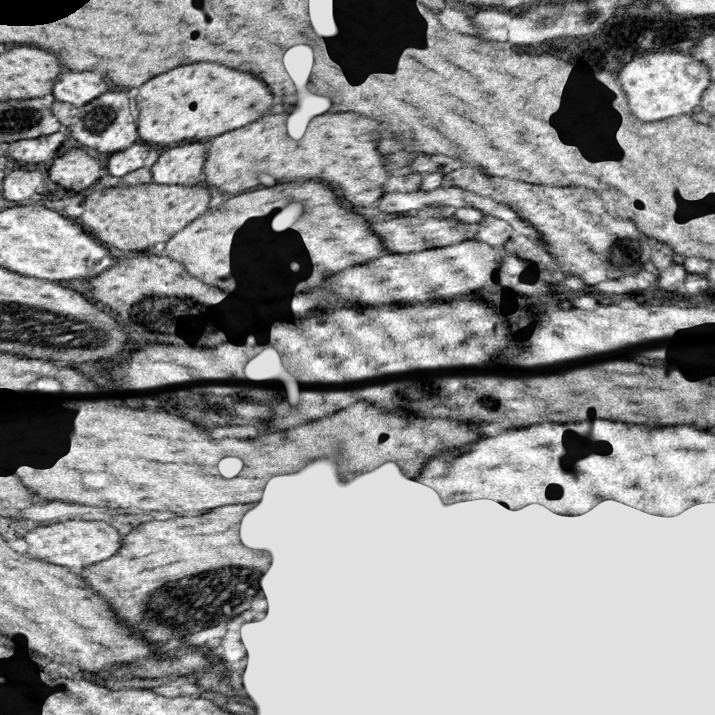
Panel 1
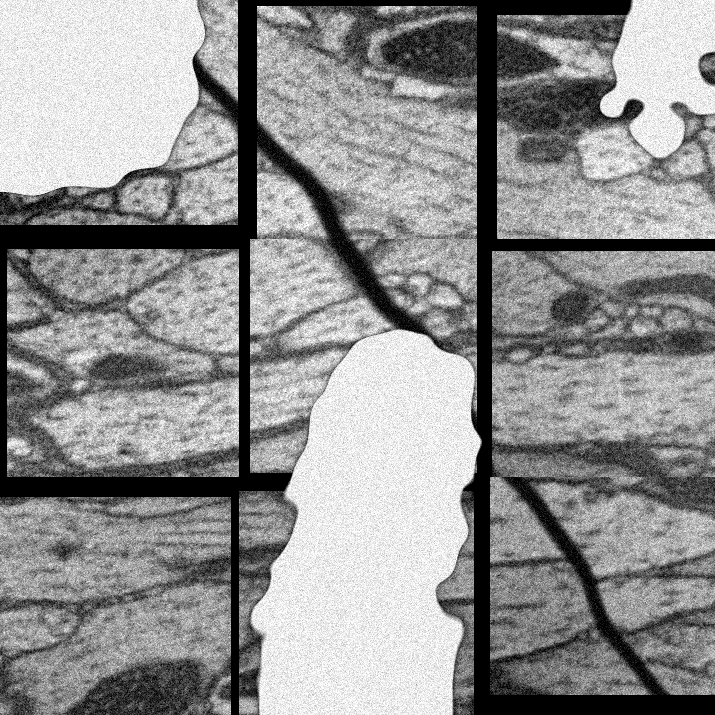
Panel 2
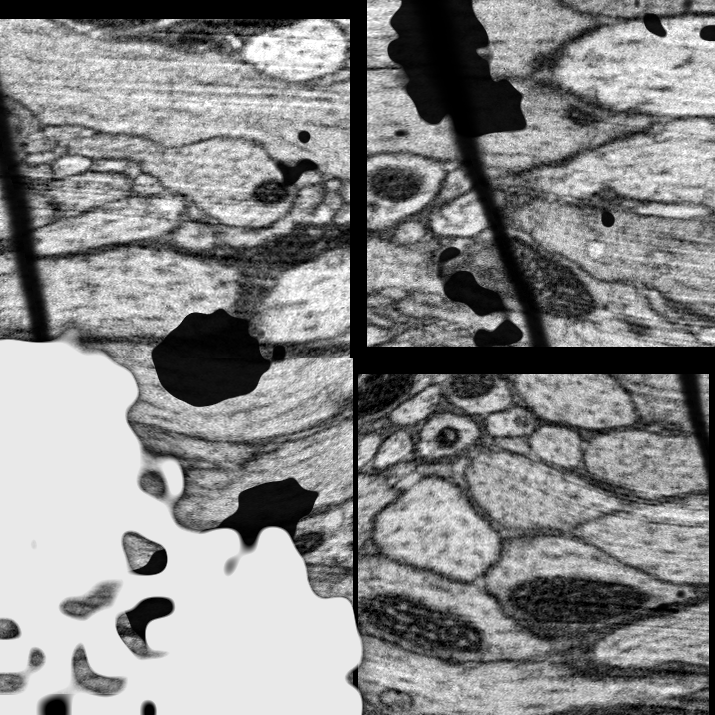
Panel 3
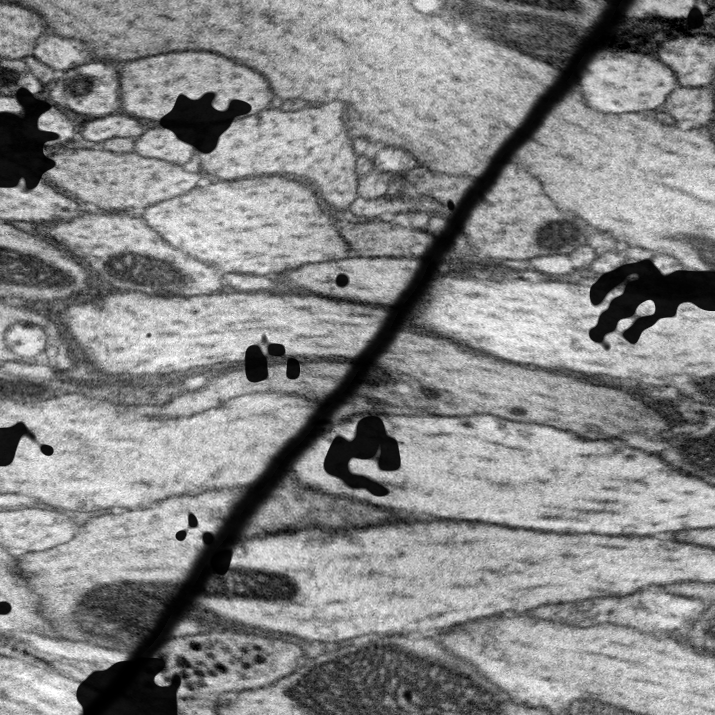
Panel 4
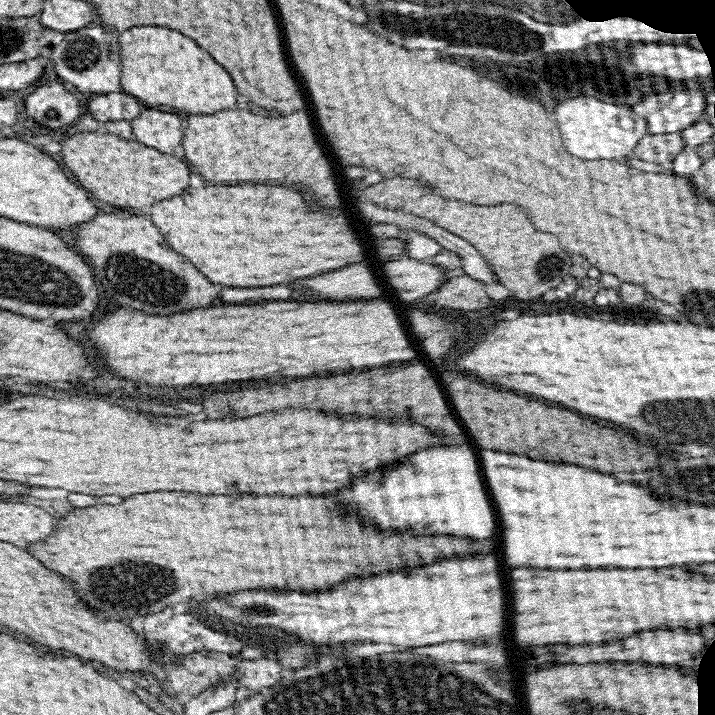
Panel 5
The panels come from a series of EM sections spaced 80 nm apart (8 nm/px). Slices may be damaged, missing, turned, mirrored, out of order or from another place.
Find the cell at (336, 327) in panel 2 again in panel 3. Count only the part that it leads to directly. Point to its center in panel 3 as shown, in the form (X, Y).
(137, 218)

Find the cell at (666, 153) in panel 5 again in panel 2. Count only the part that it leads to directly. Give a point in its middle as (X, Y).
(679, 160)

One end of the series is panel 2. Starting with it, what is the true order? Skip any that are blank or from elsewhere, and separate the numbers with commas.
2, 4, 1, 5, 3

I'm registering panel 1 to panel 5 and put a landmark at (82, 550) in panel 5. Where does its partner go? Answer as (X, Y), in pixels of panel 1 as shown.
(157, 567)

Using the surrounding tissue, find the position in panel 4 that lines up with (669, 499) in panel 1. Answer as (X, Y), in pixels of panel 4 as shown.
(605, 499)

